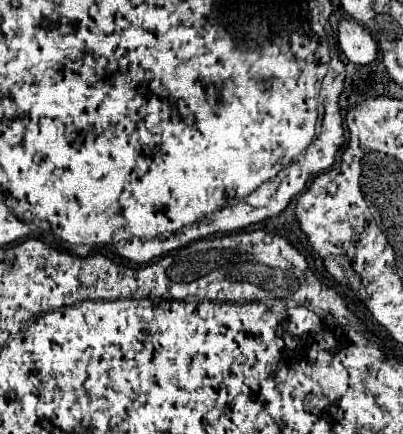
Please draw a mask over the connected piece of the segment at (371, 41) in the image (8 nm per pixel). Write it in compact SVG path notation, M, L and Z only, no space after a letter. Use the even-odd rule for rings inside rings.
M341 18L337 24L339 46L347 60L355 64L369 64L377 58L377 42L373 34L355 20Z

